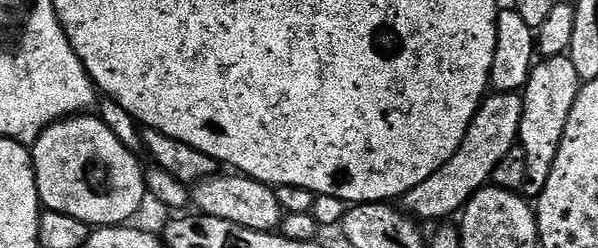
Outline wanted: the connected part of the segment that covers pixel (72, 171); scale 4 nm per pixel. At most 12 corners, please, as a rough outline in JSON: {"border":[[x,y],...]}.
{"border":[[99,116],[31,146],[44,209],[120,227],[146,173]]}

